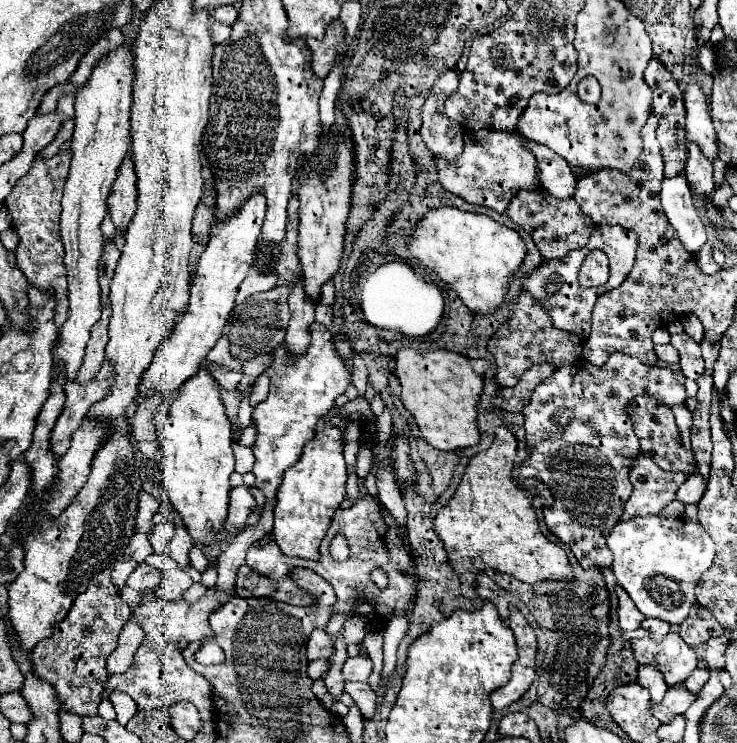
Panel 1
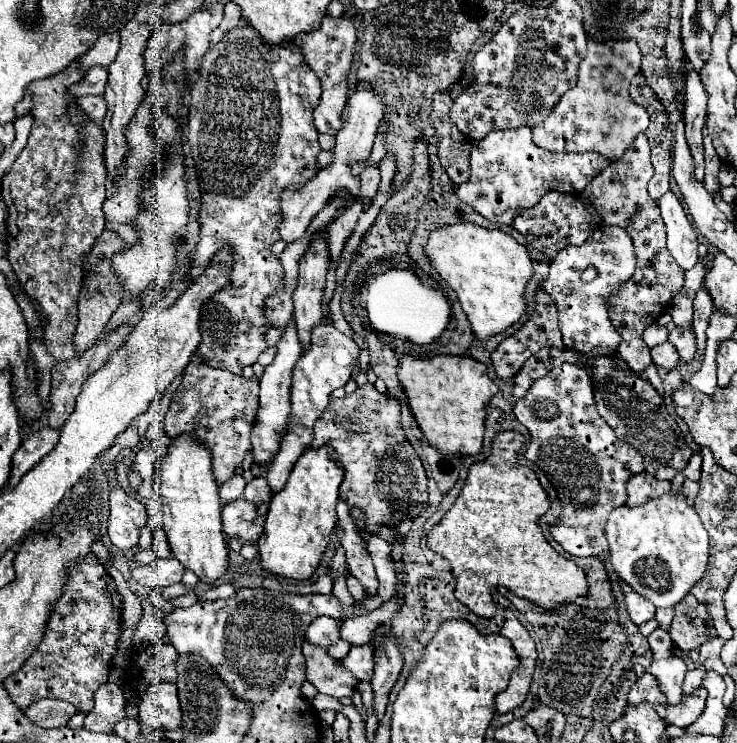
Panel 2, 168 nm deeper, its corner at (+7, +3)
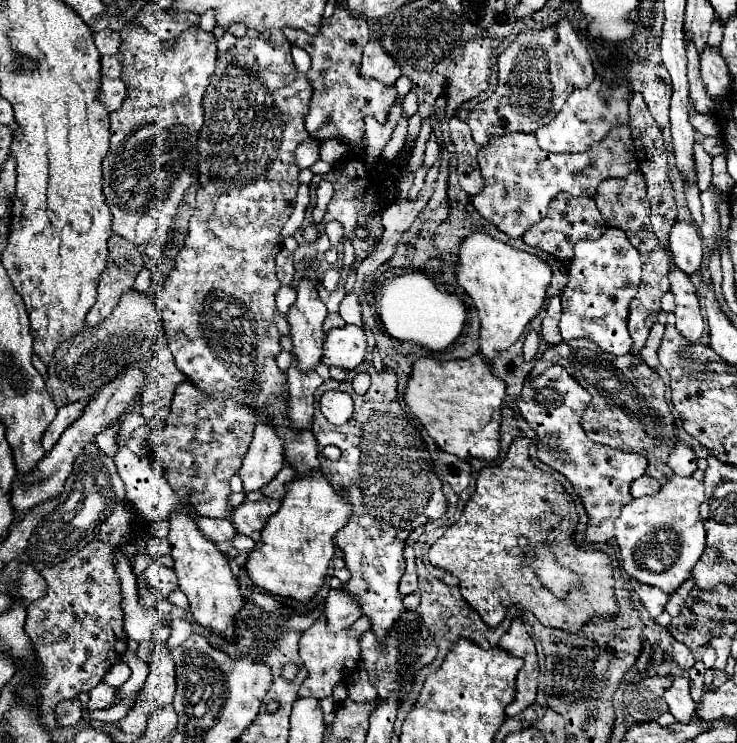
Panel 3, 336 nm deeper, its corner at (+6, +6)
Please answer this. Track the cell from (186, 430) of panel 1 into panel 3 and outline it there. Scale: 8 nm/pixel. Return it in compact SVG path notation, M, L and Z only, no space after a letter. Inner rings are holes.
M186 509L176 511L170 517L170 545L172 545L172 559L176 561L174 571L178 575L178 585L180 585L180 591L184 591L184 595L188 597L192 621L196 621L200 627L232 643L236 637L234 619L238 611L242 609L244 599L238 591L238 583L230 571L226 557L196 527L192 515Z

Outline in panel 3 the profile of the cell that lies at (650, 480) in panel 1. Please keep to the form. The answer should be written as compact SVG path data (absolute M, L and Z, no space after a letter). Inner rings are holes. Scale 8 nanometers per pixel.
M648 475L638 477L632 483L632 497L644 497L644 495L654 495L660 489L660 485L656 483L656 479L650 479Z

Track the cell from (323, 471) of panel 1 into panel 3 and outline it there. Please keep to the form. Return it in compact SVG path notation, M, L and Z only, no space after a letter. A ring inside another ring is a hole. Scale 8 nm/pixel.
M312 471L308 479L296 479L286 485L286 497L282 499L280 511L274 513L262 531L262 539L256 543L254 551L248 555L246 571L254 585L280 597L294 599L298 603L308 603L324 585L330 559L334 555L334 535L350 519L350 503L334 491L334 487L324 479L320 471Z

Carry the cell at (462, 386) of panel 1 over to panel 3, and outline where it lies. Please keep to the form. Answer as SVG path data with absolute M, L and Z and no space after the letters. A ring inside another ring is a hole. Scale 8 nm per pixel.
M482 355L460 361L420 357L414 363L414 373L404 391L406 405L442 451L452 453L458 459L476 457L484 461L492 461L500 453L500 409L504 397L506 383L492 375L490 365Z

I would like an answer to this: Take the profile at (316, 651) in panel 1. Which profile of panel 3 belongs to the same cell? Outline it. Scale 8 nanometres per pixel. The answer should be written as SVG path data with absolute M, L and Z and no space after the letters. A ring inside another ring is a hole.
M330 589L324 607L330 631L348 629L362 615L362 605L354 595L346 595L342 589Z

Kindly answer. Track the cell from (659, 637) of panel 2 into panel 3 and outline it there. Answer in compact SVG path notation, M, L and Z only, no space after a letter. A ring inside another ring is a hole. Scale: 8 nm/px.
M686 677L674 679L672 687L664 693L664 701L668 703L668 711L674 715L676 721L690 723L690 719L694 715L694 709L696 709L696 703L690 697L688 679Z

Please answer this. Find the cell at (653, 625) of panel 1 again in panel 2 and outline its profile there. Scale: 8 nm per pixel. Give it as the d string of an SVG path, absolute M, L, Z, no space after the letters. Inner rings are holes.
M657 608L655 612L655 620L659 622L661 628L669 628L671 626L671 618L673 618L673 608Z

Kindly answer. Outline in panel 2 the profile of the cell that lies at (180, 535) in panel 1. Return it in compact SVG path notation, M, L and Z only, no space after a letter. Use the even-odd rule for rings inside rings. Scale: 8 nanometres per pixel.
M169 556L165 560L157 558L151 564L131 568L131 578L149 590L161 590L169 584L179 584L183 578L183 570L185 568L181 566L181 562L177 562L177 558L173 558L173 556Z

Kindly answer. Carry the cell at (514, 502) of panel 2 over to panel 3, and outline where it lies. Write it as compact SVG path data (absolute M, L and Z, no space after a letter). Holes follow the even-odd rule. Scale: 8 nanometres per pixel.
M516 437L510 445L508 457L498 467L484 467L476 481L476 493L466 503L464 513L460 521L456 521L452 527L446 529L444 537L432 545L428 559L434 567L440 567L444 571L450 571L460 581L460 593L462 597L480 613L482 621L488 627L500 625L506 611L512 605L520 605L534 613L534 617L544 627L554 627L562 631L578 631L586 623L594 619L612 619L618 615L618 605L614 597L614 575L612 575L612 561L606 553L592 551L592 549L580 549L574 543L574 531L576 531L576 505L572 497L566 493L560 481L552 473L546 473L538 469L530 457L528 457L530 439L528 437ZM540 543L550 543L554 549L554 555L558 557L558 563L564 567L570 567L582 581L582 589L574 589L570 597L562 603L556 599L548 589L544 589L538 583L538 577L534 575L532 567L524 567L526 553Z

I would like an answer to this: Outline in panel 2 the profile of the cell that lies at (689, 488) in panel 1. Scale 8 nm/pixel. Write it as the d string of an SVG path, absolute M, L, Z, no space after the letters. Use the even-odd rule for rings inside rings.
M693 454L687 468L683 470L683 476L689 478L689 480L699 480L699 474L701 474L701 454Z

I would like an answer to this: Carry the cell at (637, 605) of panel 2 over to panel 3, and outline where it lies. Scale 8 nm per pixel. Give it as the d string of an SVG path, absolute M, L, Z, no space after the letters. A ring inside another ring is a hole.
M632 581L632 583L634 583L636 595L640 597L642 605L644 605L646 611L656 619L656 617L664 611L664 607L666 607L670 595L666 595L664 591L658 591L658 587L646 587L646 585L638 583L638 581Z

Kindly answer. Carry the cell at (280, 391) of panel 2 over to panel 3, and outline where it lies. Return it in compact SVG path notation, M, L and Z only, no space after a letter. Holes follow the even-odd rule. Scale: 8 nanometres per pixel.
M262 415L254 429L254 439L240 467L240 479L244 483L242 493L260 491L284 465L282 439L276 435L270 419Z

